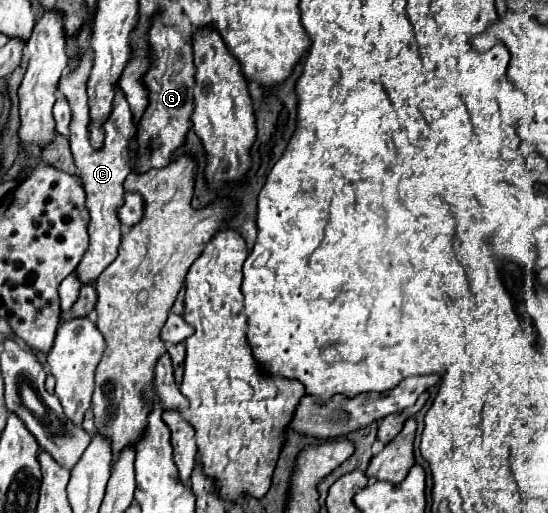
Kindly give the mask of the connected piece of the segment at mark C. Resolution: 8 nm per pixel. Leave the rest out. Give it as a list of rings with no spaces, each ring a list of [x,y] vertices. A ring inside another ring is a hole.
[[[90,23],[86,27],[82,27],[80,35],[78,35],[78,47],[82,47],[82,59],[78,63],[78,67],[66,75],[62,75],[58,89],[60,93],[68,99],[70,109],[72,109],[72,125],[70,125],[70,147],[72,147],[72,157],[74,157],[74,165],[78,167],[78,175],[82,181],[82,187],[86,191],[86,211],[88,211],[88,235],[90,235],[90,249],[88,253],[82,257],[80,265],[76,267],[74,275],[78,277],[78,281],[82,285],[86,283],[96,283],[98,275],[116,259],[116,251],[122,239],[122,231],[120,231],[120,221],[116,217],[116,209],[122,203],[124,197],[124,179],[130,175],[130,141],[136,135],[136,125],[132,119],[132,111],[128,107],[128,101],[124,97],[122,91],[118,91],[116,99],[114,99],[114,109],[112,115],[108,117],[108,121],[104,123],[104,131],[106,131],[106,141],[104,147],[100,151],[96,151],[90,141],[88,141],[88,95],[86,95],[86,81],[90,75]]]

